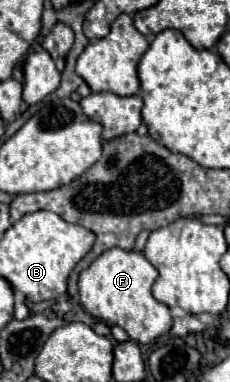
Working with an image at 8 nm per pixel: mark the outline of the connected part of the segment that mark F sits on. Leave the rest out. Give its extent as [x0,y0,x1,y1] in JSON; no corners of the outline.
[77,247,171,343]

